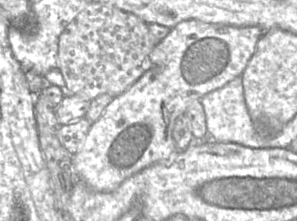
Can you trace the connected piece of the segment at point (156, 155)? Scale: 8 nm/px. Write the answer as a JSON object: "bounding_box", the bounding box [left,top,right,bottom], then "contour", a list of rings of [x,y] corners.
{"bounding_box":[73,20,264,192],"contour":[[[185,20],[171,28],[169,34],[152,50],[150,55],[151,67],[124,93],[115,97],[106,107],[102,116],[96,122],[91,124],[82,148],[76,155],[73,156],[73,171],[76,178],[83,181],[95,191],[112,192],[116,190],[127,178],[155,163],[168,160],[170,157],[172,157],[178,152],[172,137],[173,127],[176,119],[187,111],[187,108],[193,101],[202,99],[208,93],[222,88],[235,78],[242,76],[248,62],[255,52],[257,43],[263,34],[264,31],[256,26],[237,27],[224,24],[204,23],[199,20]]]}

